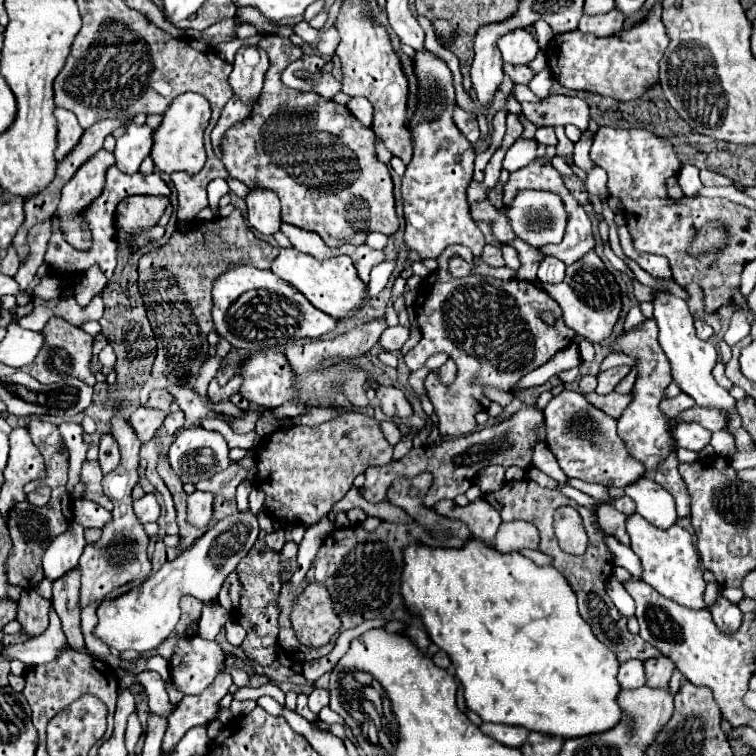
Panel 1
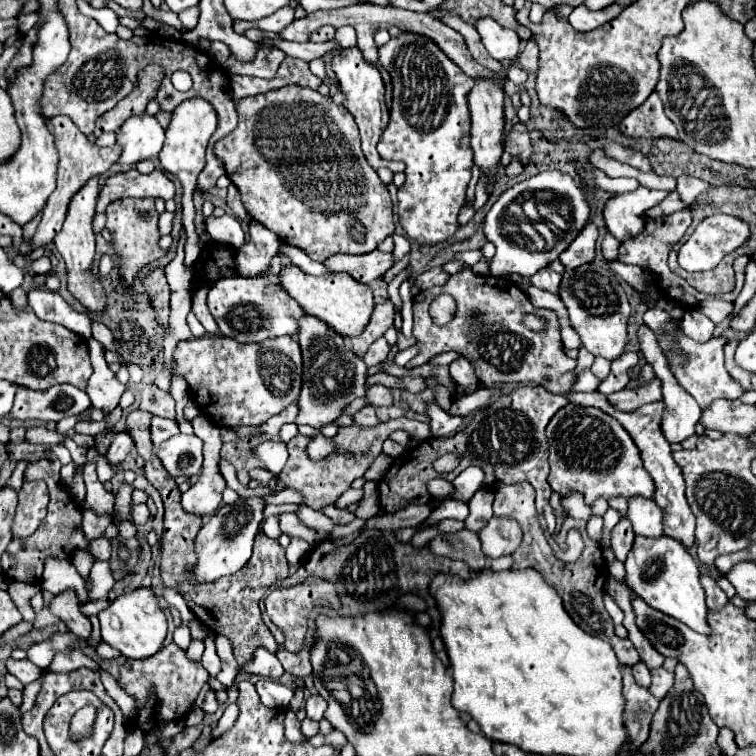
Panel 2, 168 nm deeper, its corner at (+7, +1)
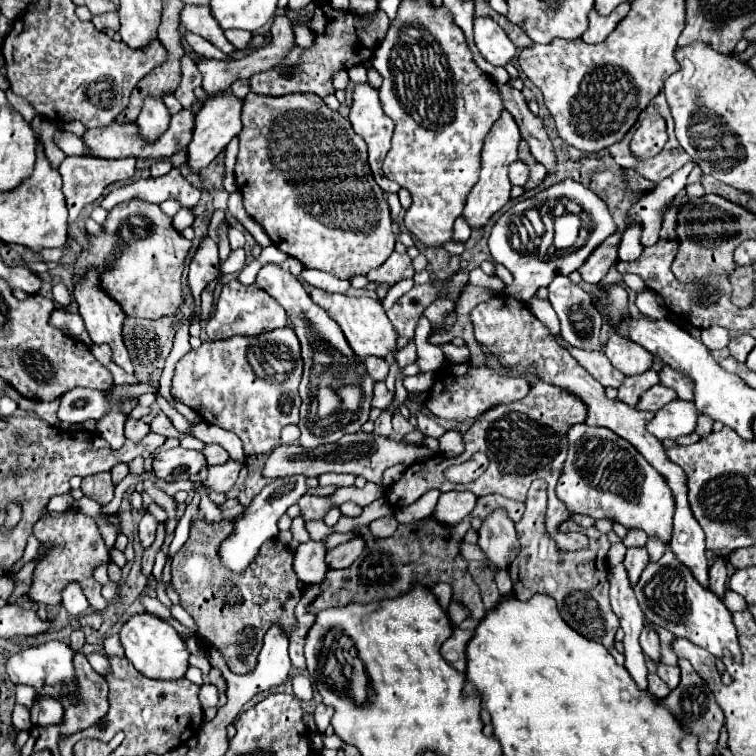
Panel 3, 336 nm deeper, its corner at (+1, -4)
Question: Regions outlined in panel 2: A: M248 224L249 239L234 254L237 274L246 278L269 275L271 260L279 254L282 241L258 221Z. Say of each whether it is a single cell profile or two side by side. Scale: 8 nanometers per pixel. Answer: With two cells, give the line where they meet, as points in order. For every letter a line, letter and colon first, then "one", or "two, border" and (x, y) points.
A: one

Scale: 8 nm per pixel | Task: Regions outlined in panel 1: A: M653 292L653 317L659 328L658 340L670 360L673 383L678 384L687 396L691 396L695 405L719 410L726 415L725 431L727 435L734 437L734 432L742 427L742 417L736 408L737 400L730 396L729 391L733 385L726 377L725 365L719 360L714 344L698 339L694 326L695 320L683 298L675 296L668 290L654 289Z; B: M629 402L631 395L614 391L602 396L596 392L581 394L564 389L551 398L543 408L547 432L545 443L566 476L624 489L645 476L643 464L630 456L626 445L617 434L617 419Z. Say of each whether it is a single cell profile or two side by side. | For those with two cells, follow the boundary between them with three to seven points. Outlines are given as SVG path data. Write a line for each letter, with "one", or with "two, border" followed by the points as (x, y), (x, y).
A: two, border (719, 360), (712, 368), (712, 375), (728, 391)
B: two, border (584, 394), (584, 397), (591, 404), (616, 419)

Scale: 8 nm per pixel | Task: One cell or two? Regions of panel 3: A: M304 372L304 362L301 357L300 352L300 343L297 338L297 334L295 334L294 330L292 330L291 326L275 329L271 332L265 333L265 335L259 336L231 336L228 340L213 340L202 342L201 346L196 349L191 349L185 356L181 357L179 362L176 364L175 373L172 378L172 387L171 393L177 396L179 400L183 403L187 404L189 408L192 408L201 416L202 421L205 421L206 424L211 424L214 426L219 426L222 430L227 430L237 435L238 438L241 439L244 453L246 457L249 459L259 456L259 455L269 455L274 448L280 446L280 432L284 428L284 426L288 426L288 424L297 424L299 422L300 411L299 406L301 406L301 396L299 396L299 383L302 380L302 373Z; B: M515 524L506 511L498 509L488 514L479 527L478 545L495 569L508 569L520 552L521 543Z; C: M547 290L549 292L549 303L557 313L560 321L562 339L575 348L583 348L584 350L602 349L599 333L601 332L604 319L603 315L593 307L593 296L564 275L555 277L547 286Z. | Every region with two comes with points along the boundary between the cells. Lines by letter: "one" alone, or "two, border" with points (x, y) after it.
A: one
B: one
C: one

